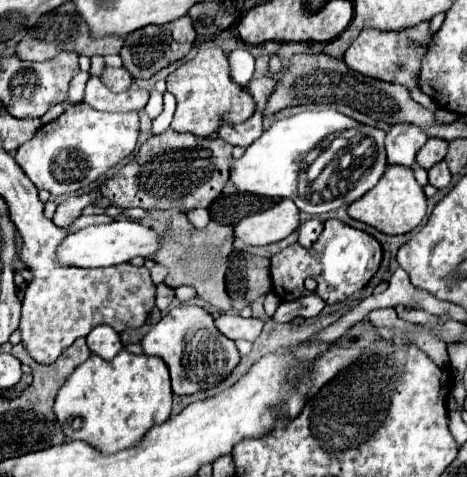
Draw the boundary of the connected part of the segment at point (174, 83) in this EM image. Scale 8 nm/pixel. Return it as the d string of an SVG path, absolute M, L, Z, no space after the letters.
M221 47L201 49L195 59L181 65L167 77L167 91L177 99L177 111L171 121L173 131L193 133L197 137L215 137L217 127L225 123L243 123L255 111L247 89L237 87L229 75L229 63Z

